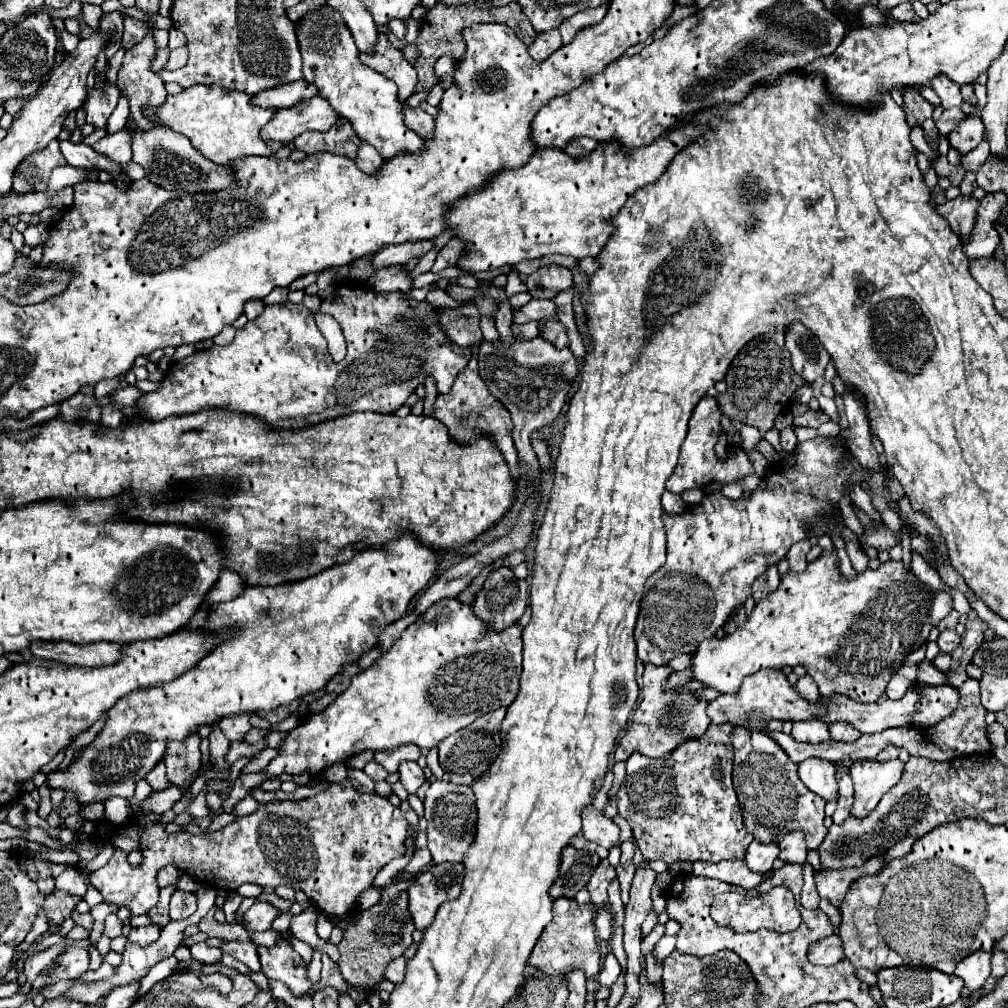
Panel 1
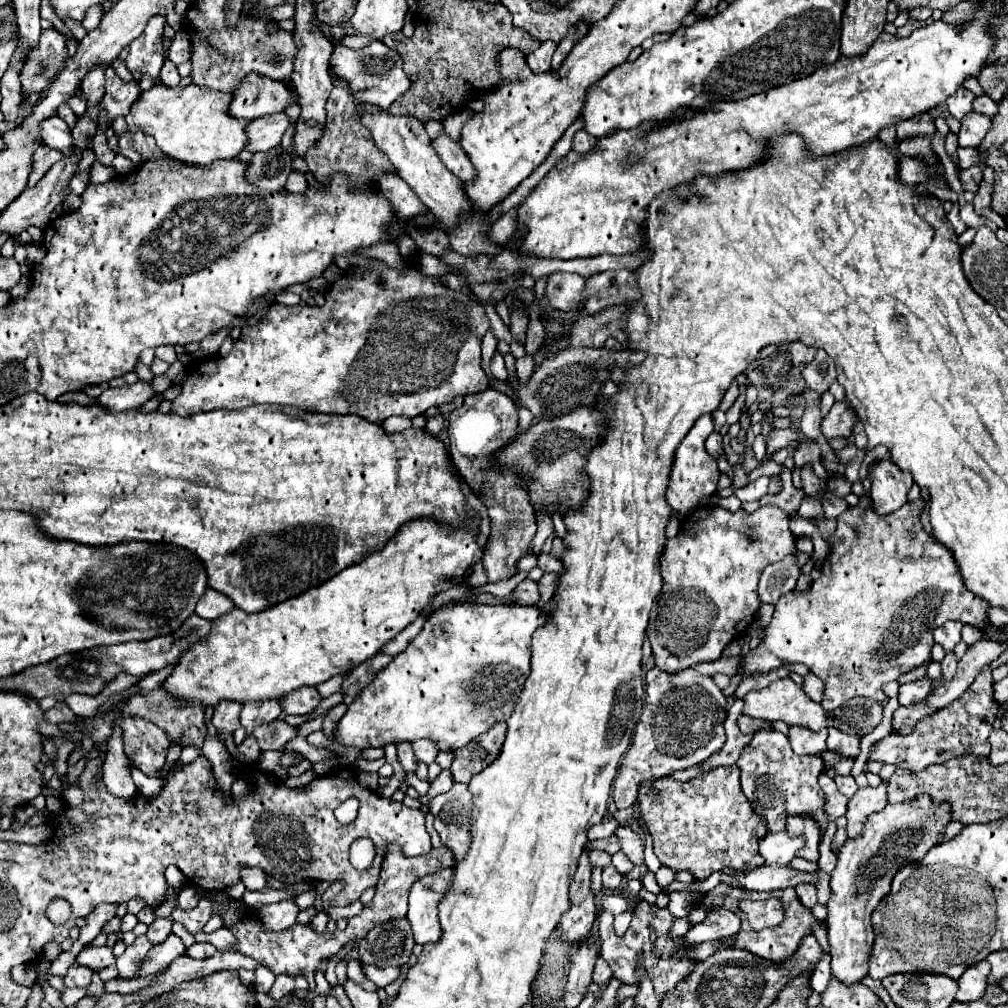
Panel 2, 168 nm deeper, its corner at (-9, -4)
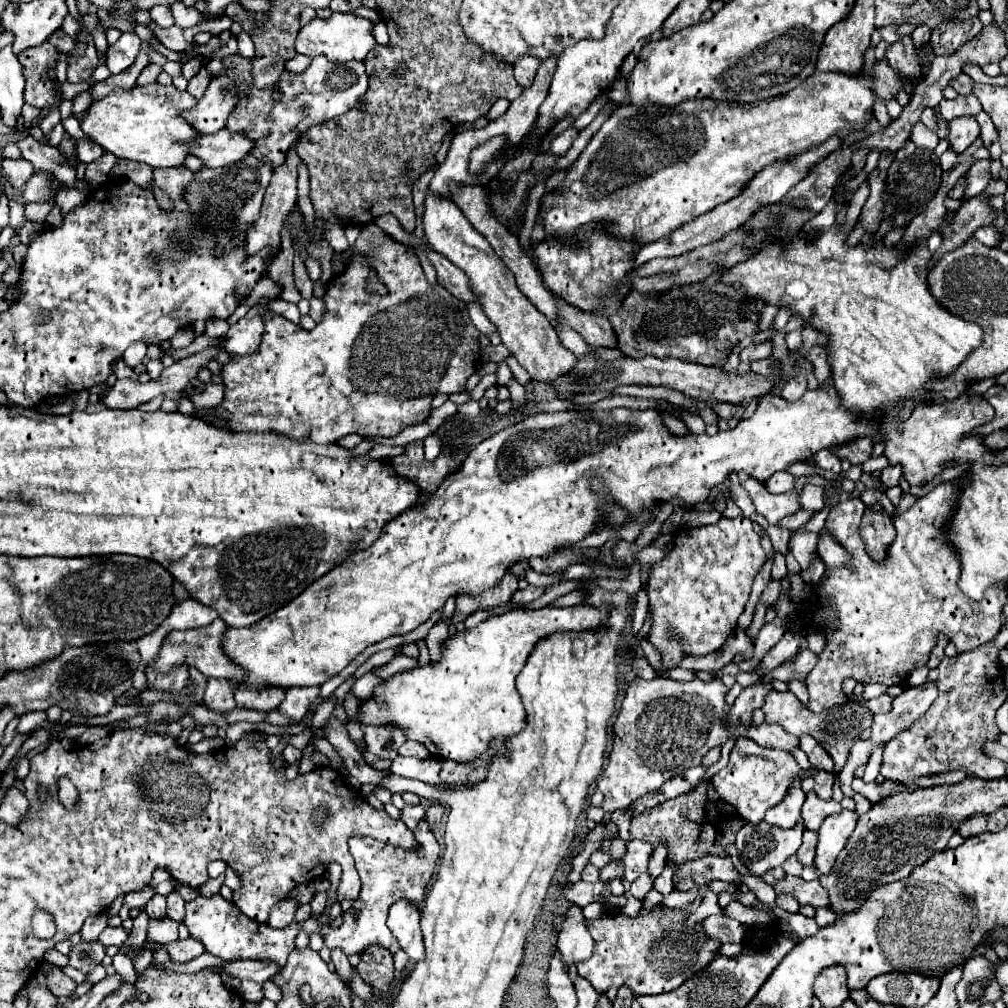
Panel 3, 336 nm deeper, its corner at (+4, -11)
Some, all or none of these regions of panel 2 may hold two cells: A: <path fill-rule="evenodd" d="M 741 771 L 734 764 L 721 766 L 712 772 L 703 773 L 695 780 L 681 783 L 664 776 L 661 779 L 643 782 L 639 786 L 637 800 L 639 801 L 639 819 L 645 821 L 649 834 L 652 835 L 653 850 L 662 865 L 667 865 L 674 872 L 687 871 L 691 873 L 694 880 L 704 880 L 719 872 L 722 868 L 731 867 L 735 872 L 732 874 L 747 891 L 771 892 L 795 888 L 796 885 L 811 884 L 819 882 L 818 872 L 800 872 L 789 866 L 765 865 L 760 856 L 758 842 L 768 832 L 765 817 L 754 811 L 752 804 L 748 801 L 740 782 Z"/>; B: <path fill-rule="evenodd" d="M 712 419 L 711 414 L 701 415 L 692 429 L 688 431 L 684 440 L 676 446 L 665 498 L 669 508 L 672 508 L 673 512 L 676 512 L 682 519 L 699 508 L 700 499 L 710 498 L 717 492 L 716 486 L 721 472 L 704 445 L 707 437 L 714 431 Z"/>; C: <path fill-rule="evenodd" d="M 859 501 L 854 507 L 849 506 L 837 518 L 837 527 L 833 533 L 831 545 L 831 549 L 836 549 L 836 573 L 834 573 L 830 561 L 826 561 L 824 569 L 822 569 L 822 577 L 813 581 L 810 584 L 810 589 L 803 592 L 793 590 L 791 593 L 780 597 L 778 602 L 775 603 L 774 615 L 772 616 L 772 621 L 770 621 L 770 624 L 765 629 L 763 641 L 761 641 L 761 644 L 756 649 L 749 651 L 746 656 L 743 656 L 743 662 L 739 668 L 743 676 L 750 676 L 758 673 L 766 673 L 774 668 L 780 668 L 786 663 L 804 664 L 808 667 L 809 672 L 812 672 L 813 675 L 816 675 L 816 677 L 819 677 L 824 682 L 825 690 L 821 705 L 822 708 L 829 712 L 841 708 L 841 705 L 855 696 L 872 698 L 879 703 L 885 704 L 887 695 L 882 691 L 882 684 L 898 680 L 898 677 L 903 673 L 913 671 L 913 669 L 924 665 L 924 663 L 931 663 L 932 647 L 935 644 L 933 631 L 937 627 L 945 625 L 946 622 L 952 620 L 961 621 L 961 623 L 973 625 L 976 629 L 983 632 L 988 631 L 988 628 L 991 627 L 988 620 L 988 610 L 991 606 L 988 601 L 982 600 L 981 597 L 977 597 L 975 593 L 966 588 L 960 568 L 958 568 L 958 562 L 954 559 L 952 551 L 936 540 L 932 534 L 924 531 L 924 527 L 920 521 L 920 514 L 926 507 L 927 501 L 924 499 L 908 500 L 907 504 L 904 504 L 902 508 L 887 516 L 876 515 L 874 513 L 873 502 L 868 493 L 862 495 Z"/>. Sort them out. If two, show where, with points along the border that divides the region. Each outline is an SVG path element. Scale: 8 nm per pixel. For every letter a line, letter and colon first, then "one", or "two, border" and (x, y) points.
A: two, border (765, 865), (751, 870), (735, 871)
B: one
C: one

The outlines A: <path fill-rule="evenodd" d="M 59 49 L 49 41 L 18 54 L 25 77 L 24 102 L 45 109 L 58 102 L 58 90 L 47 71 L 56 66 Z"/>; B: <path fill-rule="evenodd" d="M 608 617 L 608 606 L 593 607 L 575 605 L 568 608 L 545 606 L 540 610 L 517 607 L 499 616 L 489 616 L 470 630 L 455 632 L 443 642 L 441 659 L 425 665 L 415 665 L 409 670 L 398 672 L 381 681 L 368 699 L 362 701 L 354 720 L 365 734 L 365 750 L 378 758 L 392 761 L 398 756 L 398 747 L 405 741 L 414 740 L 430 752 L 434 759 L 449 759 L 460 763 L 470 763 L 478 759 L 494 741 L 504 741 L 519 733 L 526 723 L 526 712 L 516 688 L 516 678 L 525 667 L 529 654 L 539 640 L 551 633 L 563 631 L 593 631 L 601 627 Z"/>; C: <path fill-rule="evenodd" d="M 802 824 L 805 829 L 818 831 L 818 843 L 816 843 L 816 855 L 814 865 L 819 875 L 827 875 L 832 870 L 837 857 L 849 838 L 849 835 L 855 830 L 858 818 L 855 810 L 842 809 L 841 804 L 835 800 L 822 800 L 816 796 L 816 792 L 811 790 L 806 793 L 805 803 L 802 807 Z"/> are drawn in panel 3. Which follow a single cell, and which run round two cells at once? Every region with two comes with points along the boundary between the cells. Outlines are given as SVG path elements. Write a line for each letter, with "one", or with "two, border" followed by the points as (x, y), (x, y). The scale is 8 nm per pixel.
A: one
B: two, border (361, 727), (367, 724), (374, 726), (395, 725), (408, 738)
C: two, border (842, 809), (837, 813), (828, 815), (822, 821), (818, 830)

